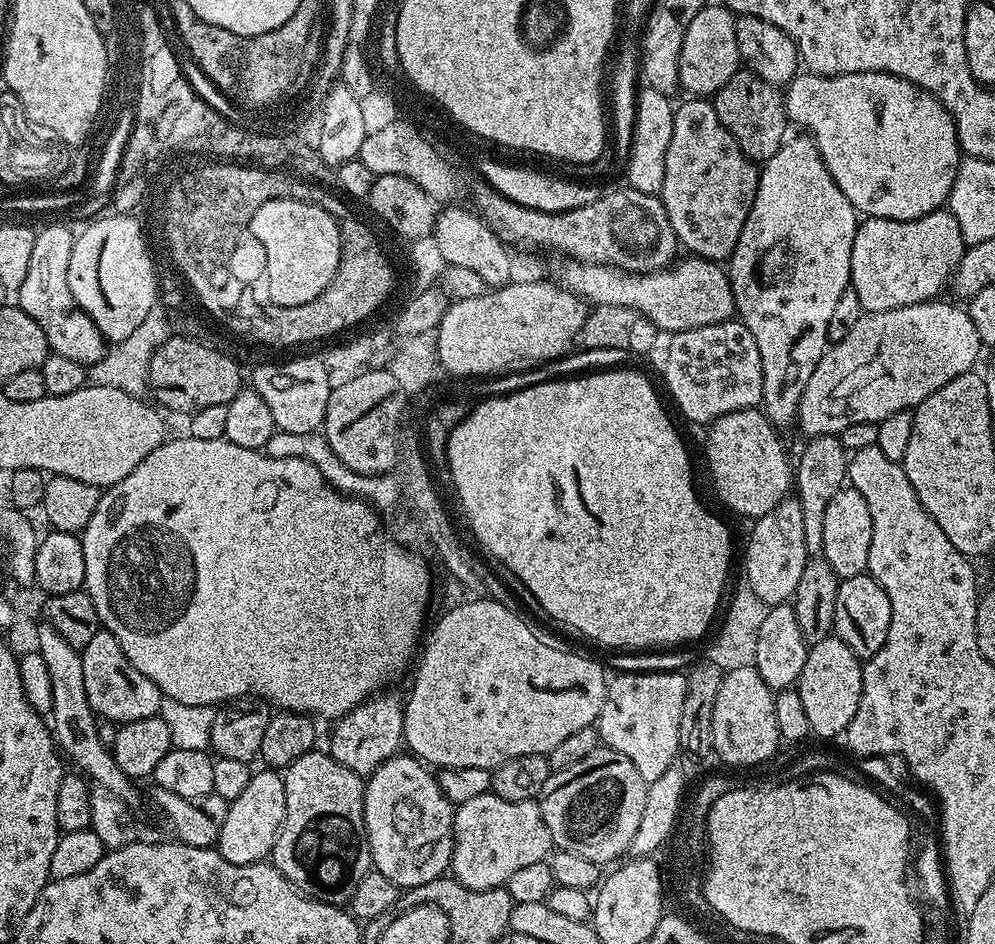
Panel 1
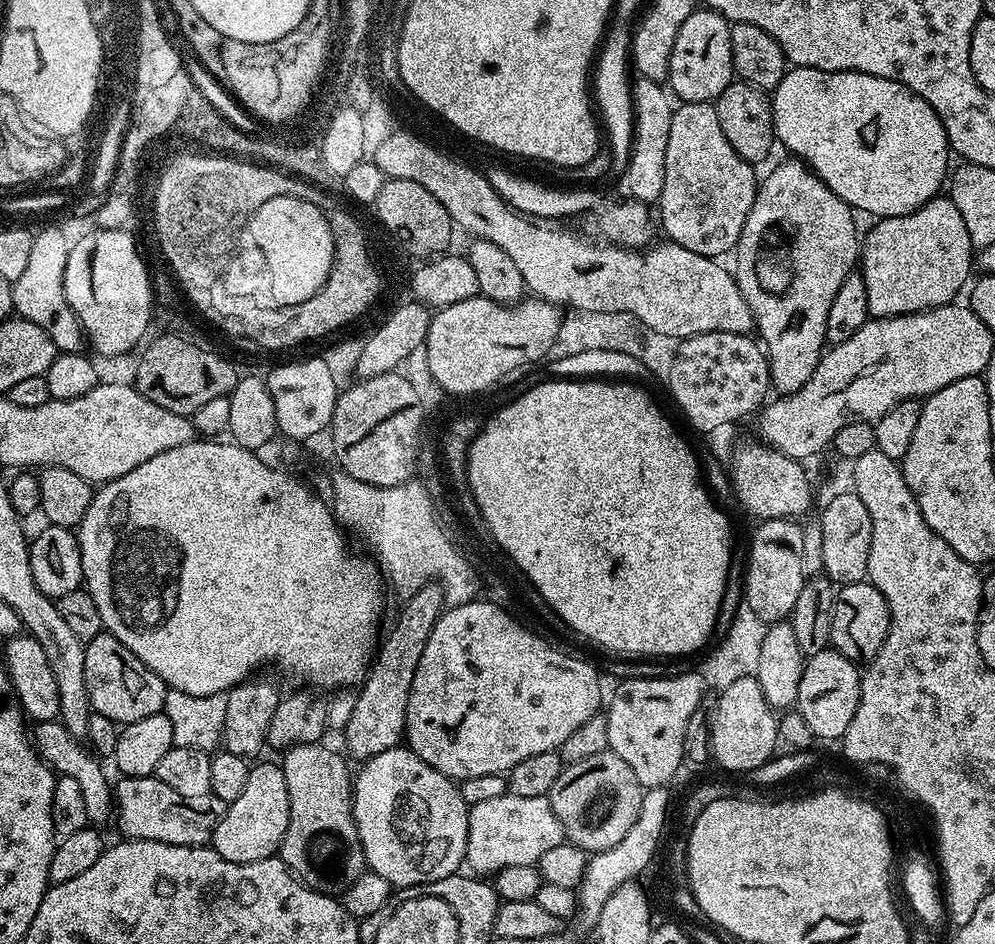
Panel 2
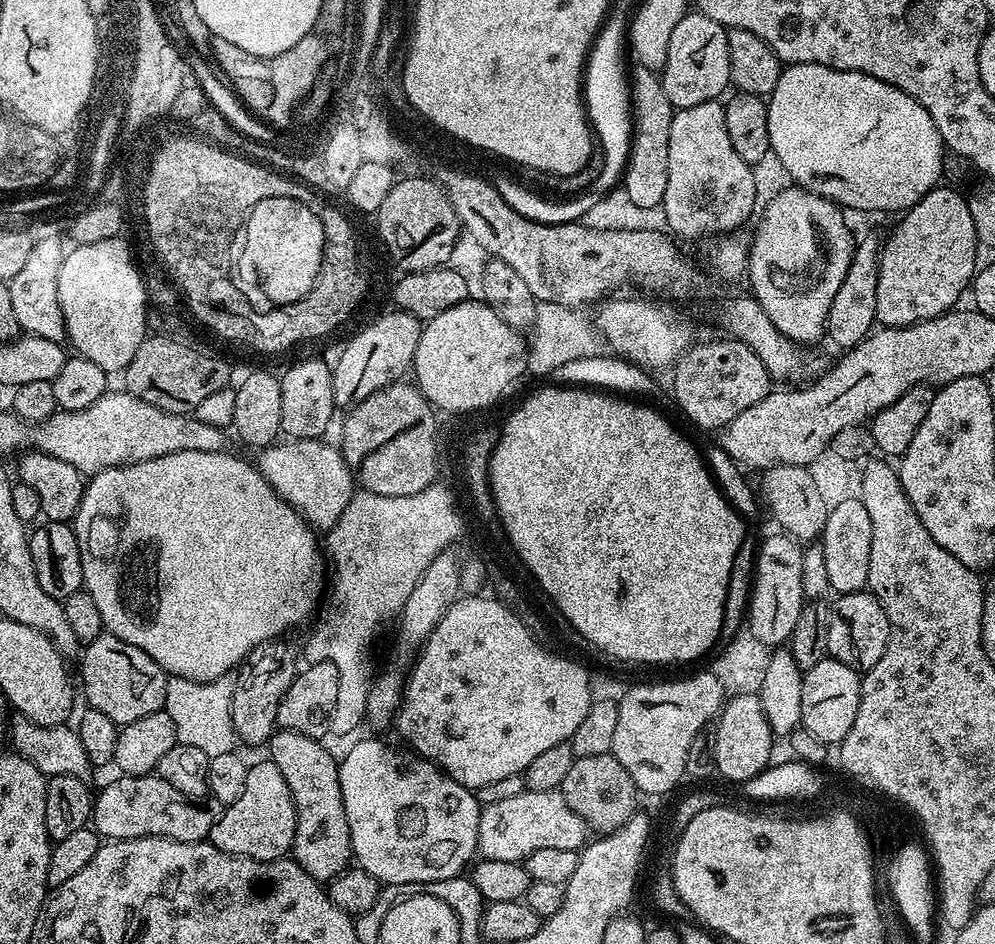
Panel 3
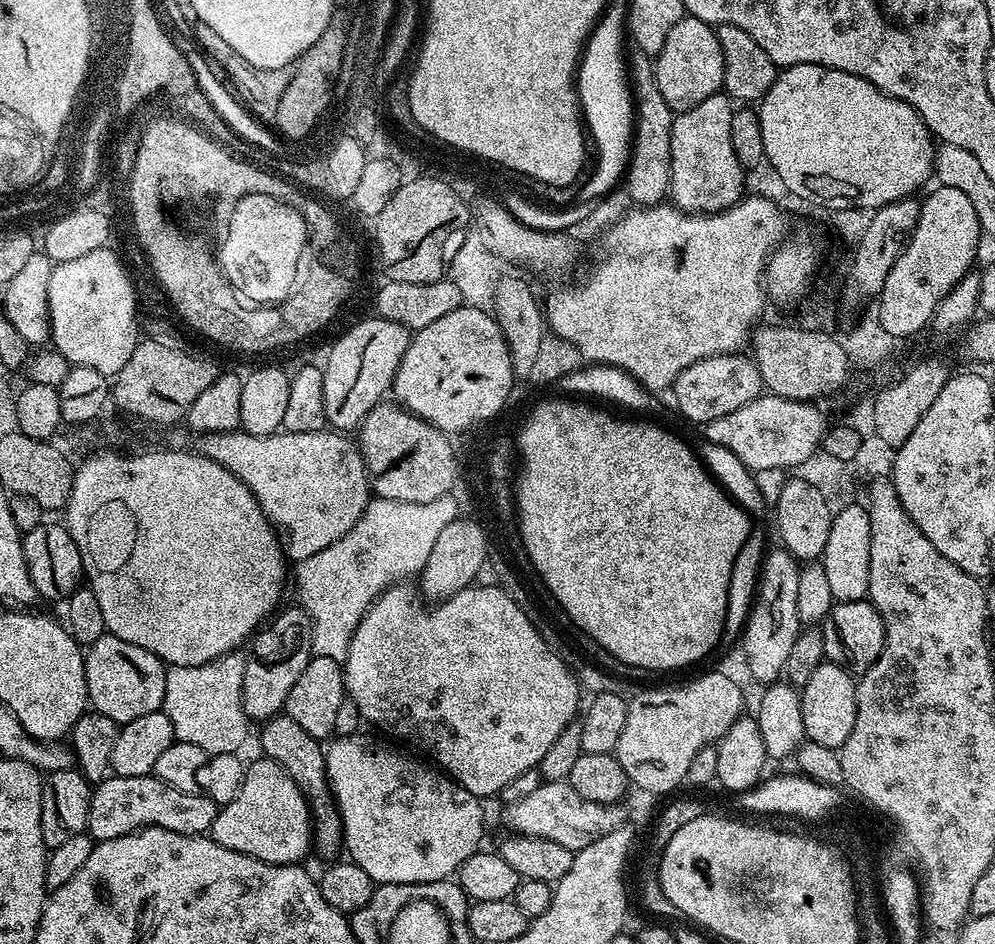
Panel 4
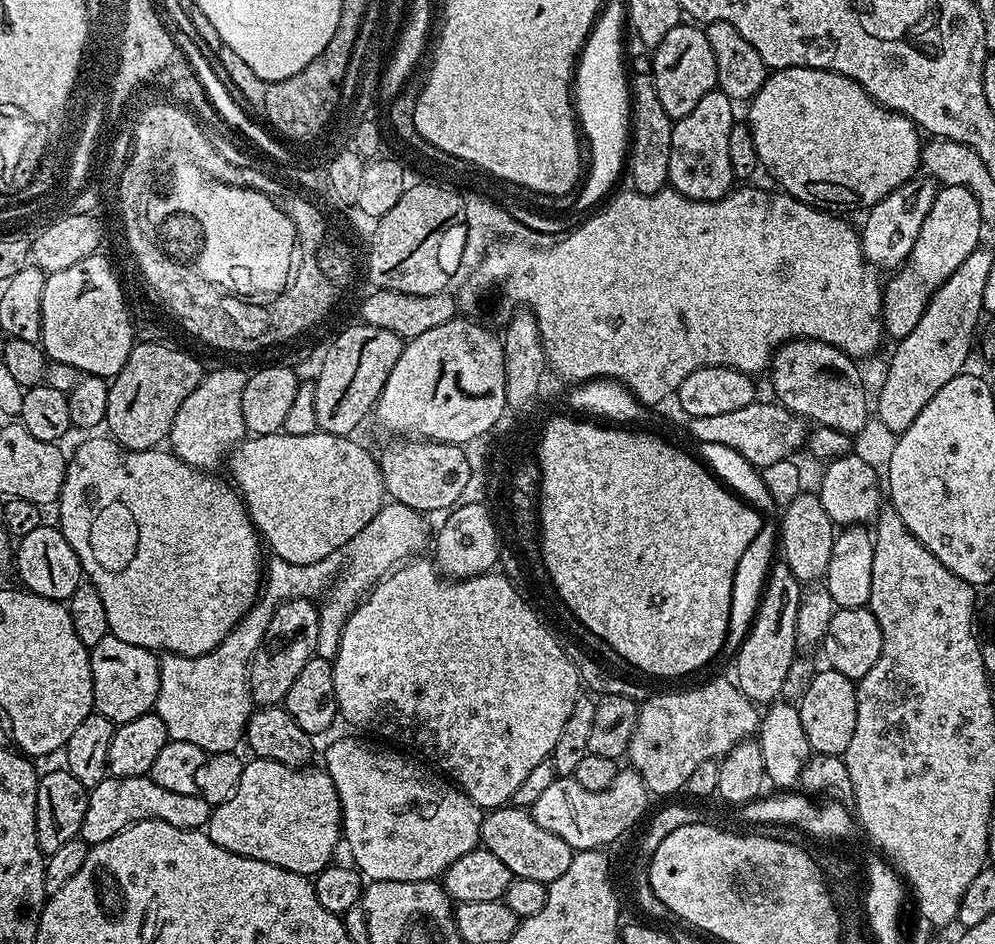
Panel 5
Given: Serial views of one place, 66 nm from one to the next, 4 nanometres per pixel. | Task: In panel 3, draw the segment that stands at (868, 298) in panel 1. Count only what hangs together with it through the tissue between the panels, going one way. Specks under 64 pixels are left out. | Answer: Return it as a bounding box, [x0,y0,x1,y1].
[876,188,978,328]

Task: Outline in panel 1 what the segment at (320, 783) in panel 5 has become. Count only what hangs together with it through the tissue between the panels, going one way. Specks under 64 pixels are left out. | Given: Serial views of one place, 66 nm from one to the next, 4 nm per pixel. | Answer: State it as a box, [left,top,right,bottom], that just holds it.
[218,770,286,864]

